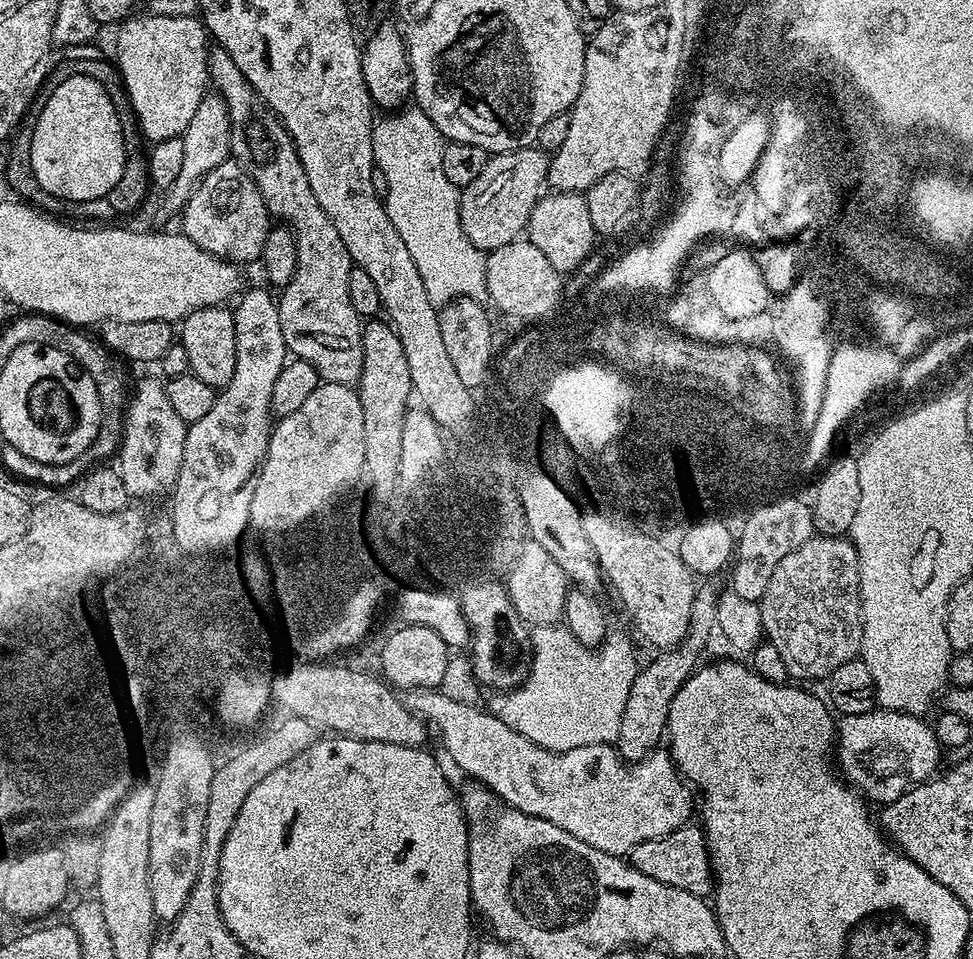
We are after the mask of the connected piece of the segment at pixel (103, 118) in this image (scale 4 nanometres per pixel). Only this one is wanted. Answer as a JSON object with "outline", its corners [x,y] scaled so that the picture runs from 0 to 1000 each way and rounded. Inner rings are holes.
{"outline":[[[87,79],[69,81],[68,86],[60,91],[60,94],[55,94],[49,99],[49,105],[47,111],[43,113],[43,119],[35,123],[33,147],[31,148],[31,173],[35,173],[35,186],[39,186],[39,194],[43,194],[43,198],[47,198],[53,204],[59,204],[63,211],[70,211],[70,209],[103,209],[106,204],[108,206],[114,205],[125,186],[128,162],[127,141],[117,106],[113,102],[113,98],[109,98],[107,91],[97,81],[88,81]]]}

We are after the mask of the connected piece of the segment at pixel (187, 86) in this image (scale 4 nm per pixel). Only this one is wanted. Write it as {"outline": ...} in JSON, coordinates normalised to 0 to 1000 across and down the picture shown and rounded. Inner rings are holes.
{"outline":[[[155,11],[150,17],[140,16],[133,16],[122,26],[117,66],[134,98],[144,137],[156,148],[188,143],[216,88],[214,30],[201,17],[169,18]]]}

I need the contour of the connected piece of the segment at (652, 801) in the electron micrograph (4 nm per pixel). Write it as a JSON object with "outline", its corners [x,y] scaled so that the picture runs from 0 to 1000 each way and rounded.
{"outline":[[[419,719],[413,726],[414,737],[436,752],[441,764],[449,763],[460,788],[488,816],[496,818],[511,834],[523,843],[530,843],[542,851],[561,853],[569,861],[578,861],[582,870],[590,870],[594,878],[610,882],[628,893],[644,894],[660,878],[680,874],[704,862],[713,851],[713,826],[705,816],[686,783],[671,782],[661,792],[642,795],[629,776],[594,778],[581,784],[566,784],[555,780],[545,770],[532,765],[505,741],[496,742],[490,735],[467,730],[454,719]]]}

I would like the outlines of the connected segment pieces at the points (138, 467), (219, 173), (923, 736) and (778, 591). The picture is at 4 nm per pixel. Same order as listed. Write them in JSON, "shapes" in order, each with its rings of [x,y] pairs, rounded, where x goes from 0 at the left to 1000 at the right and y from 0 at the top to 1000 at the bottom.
{"shapes":[[[[139,397],[123,453],[121,491],[125,507],[129,507],[133,518],[148,521],[151,517],[172,518],[181,508],[181,499],[187,490],[188,469],[191,465],[193,443],[175,423],[171,407],[165,397]]],[[[230,167],[228,173],[220,173],[216,181],[208,185],[206,192],[189,213],[187,224],[188,245],[193,246],[195,252],[199,252],[208,261],[244,277],[252,277],[258,271],[266,272],[277,237],[275,212],[263,196],[261,186],[242,167]]],[[[905,737],[890,745],[866,748],[862,752],[861,771],[857,776],[857,788],[864,810],[885,830],[893,835],[904,834],[905,839],[931,828],[940,818],[957,813],[967,800],[968,779],[961,758],[952,752],[943,747]]],[[[837,557],[824,565],[824,569],[814,571],[812,578],[808,578],[808,582],[795,590],[787,619],[783,619],[779,629],[788,670],[797,674],[800,682],[804,682],[804,690],[808,690],[808,699],[815,710],[846,710],[857,699],[861,699],[865,690],[874,690],[884,684],[888,644],[884,640],[884,591],[875,562]]]]}

